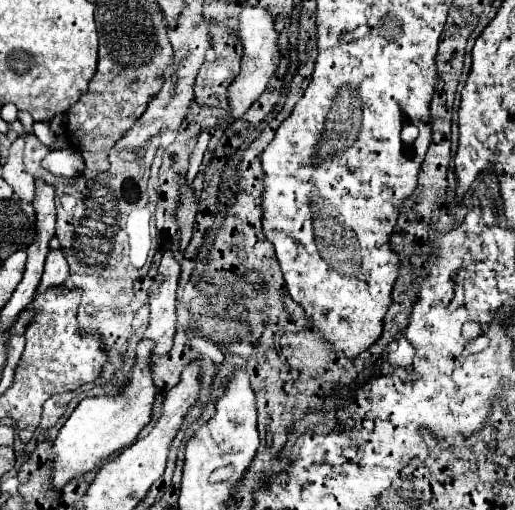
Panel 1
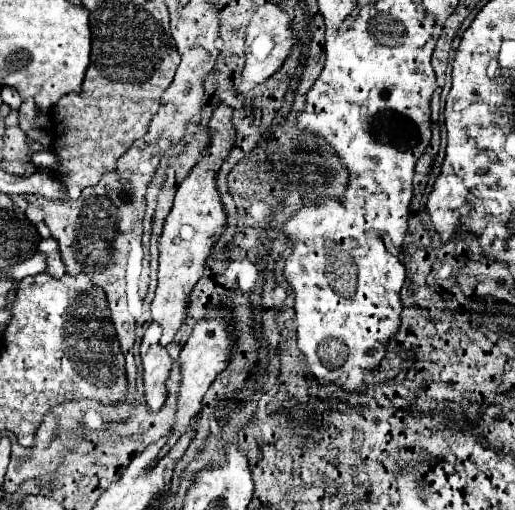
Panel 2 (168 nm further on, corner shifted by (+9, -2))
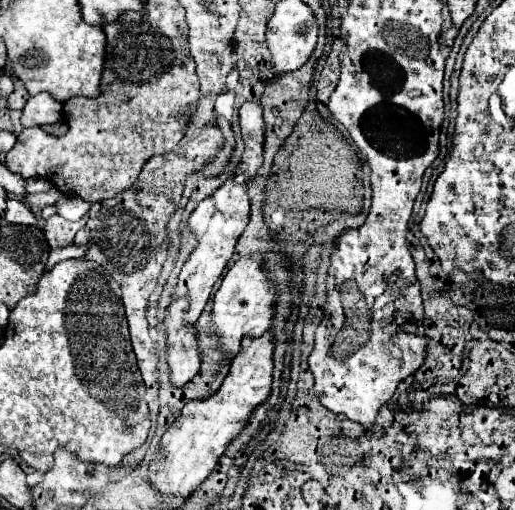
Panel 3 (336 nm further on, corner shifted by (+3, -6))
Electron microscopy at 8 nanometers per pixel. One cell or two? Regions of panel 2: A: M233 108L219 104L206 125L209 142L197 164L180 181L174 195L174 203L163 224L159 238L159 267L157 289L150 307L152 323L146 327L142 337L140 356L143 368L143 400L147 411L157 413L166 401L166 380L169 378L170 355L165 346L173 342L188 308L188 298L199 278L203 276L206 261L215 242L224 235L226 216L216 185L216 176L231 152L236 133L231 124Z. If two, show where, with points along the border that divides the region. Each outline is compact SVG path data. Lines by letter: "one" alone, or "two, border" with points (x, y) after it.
A: two, border (153, 322), (155, 321), (161, 327), (158, 343), (163, 348)

